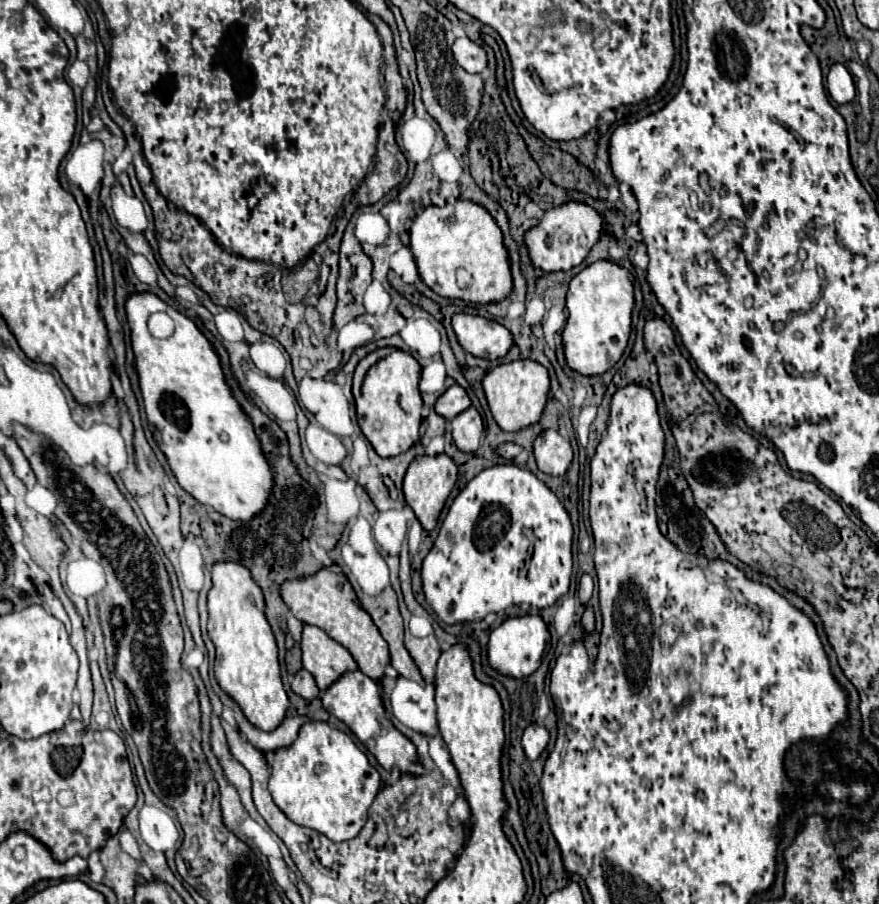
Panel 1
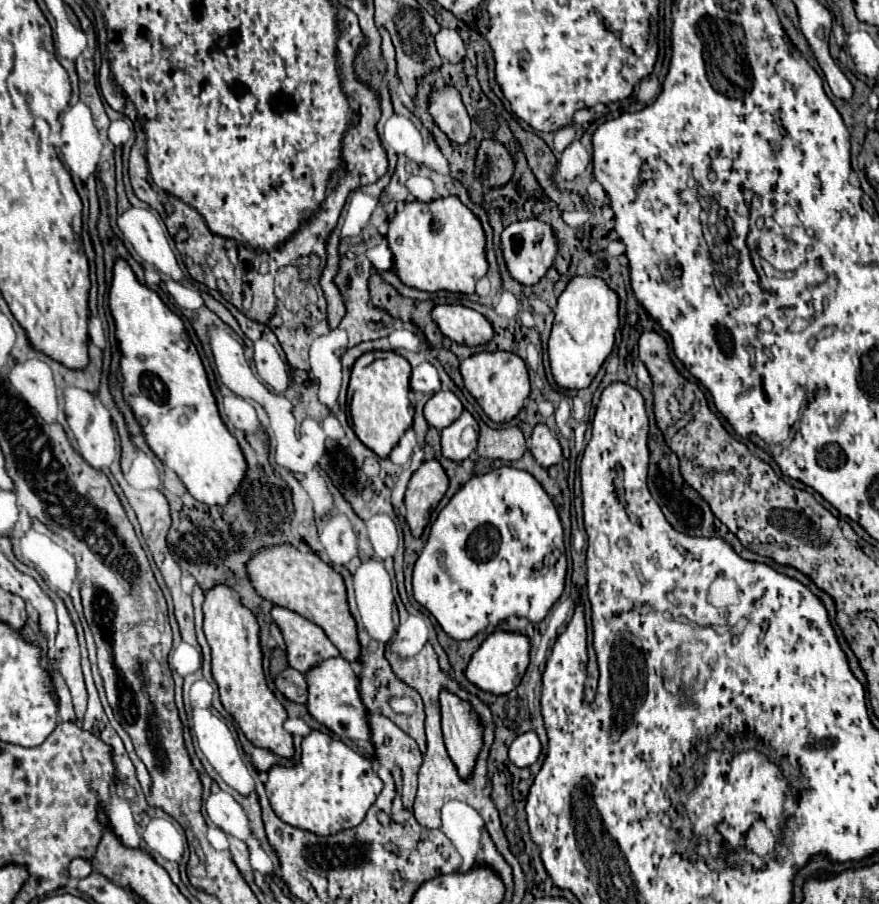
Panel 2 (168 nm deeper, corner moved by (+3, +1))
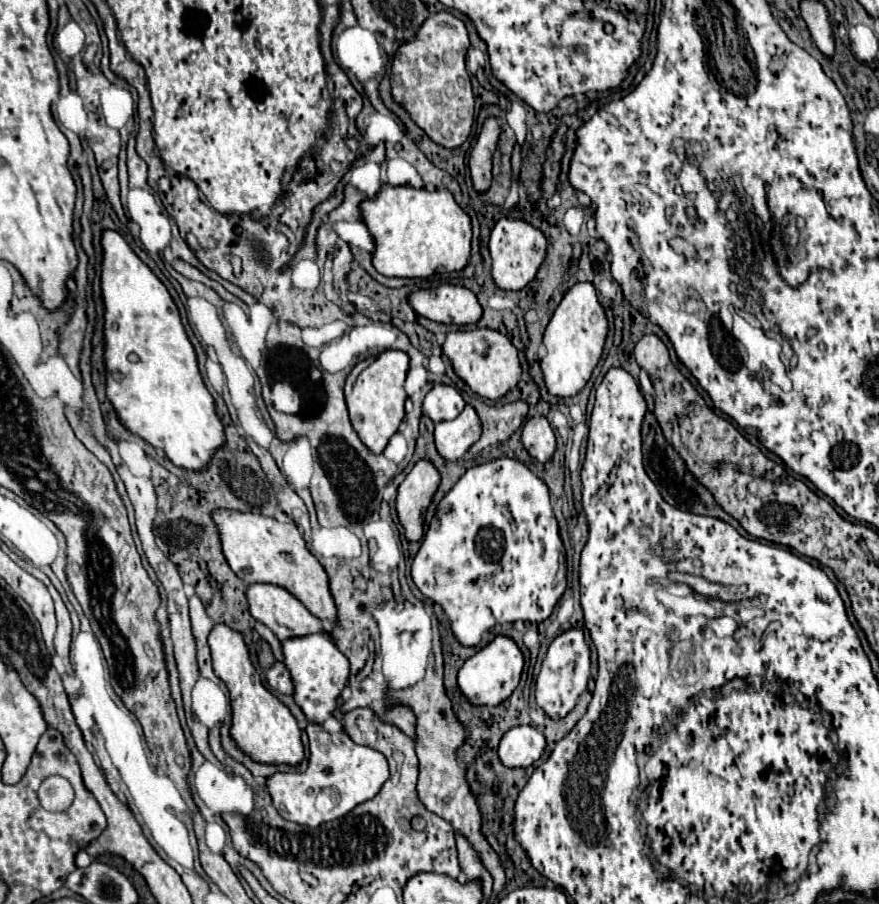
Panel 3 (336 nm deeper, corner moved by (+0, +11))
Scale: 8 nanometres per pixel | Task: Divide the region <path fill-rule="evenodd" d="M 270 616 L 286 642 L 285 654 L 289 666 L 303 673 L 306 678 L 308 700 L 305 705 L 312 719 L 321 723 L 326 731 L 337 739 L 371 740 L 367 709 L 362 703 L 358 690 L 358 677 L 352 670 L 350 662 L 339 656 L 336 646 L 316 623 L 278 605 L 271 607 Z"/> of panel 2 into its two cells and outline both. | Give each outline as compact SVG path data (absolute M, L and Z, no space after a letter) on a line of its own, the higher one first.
M278 605L271 607L270 616L286 642L285 654L289 666L300 673L304 674L320 661L339 657L336 646L316 623Z
M339 656L320 661L303 675L308 688L308 700L305 705L312 719L321 723L326 731L337 739L371 740L367 709L364 708L358 690L358 677L347 659Z

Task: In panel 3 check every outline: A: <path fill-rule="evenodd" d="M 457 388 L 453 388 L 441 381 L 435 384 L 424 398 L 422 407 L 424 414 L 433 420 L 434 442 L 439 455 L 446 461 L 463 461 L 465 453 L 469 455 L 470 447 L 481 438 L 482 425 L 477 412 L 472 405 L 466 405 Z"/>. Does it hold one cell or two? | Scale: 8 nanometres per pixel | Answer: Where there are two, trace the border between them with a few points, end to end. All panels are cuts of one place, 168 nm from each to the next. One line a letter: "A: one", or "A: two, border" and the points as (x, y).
A: two, border (466, 405), (453, 418), (440, 420), (436, 423)

